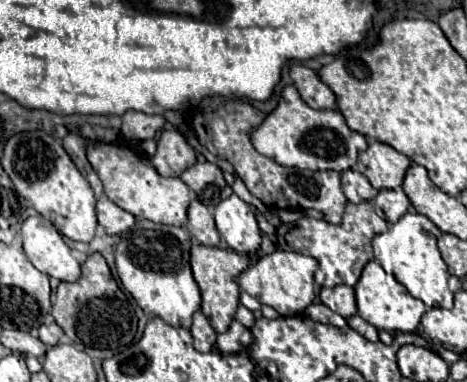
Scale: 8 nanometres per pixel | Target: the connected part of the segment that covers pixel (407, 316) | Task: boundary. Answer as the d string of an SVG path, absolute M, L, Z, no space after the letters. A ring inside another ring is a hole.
M376 260L366 264L366 268L362 270L362 276L360 276L358 284L354 286L354 290L356 290L358 314L378 330L414 332L418 328L418 324L420 324L422 314L426 312L426 306L422 304L422 300L412 298L406 292L406 288L400 282L396 282L392 276L388 276L384 272L384 268Z

